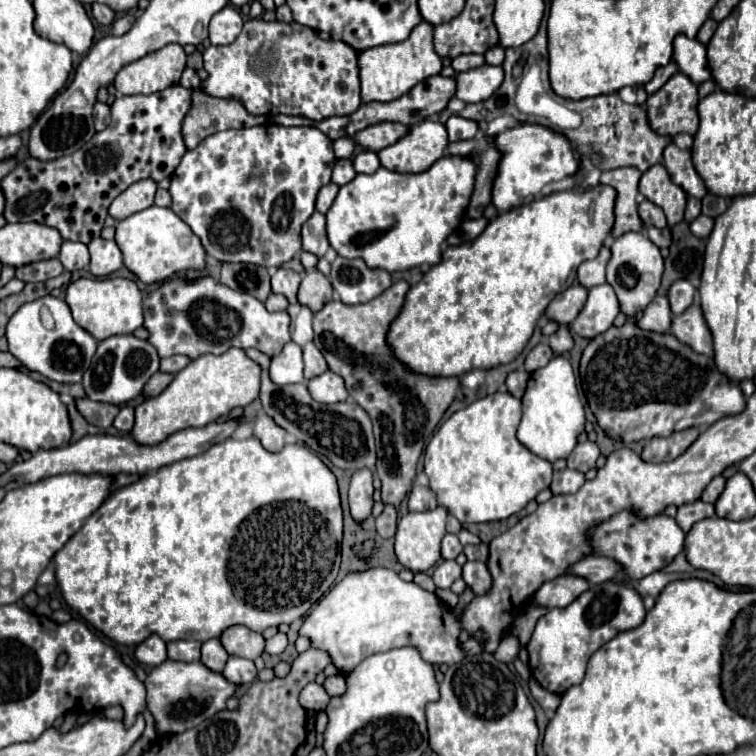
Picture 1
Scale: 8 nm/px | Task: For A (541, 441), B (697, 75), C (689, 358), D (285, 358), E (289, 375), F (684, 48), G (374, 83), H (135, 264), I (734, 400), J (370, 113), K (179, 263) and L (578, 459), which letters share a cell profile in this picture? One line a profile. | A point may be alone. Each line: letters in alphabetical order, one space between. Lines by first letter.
A
B F
C I
D E
G
H K
J
L

